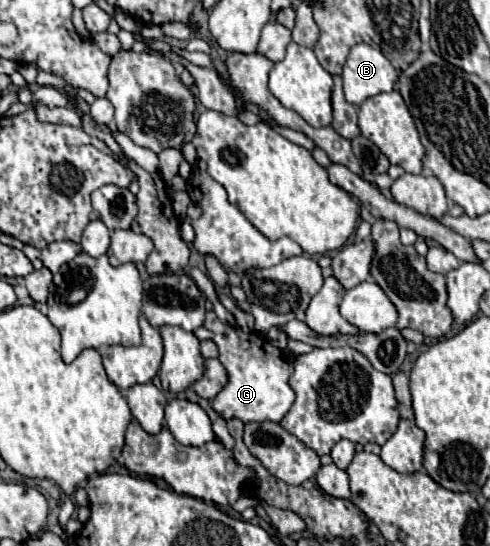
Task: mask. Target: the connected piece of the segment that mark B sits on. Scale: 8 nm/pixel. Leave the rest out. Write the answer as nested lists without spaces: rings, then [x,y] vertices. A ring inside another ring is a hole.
[[[360,43],[350,51],[342,71],[346,101],[352,105],[362,105],[362,101],[372,95],[390,93],[396,79],[398,73],[382,51]]]

